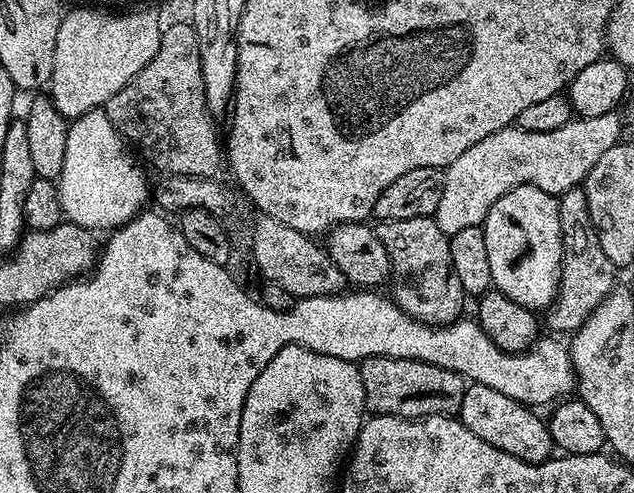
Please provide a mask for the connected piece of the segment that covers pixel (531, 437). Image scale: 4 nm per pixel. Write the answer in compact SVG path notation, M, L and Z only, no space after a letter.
M474 383L468 384L465 399L457 414L477 439L485 439L485 443L493 443L497 451L505 451L509 455L517 455L517 459L525 459L525 463L550 461L556 452L551 432L544 418L539 418L530 405L517 403L517 399L509 399L509 395L501 395L501 391L493 391L493 387L485 387Z

